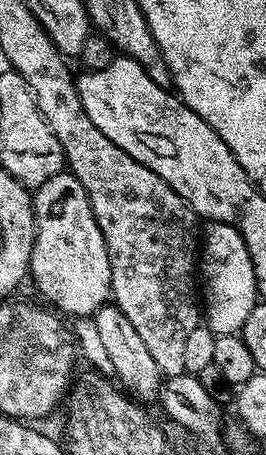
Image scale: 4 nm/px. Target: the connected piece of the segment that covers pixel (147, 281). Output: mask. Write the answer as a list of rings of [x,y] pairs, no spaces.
[[[72,69],[66,74],[21,75],[23,80],[27,80],[27,88],[31,88],[31,92],[35,96],[35,104],[39,108],[39,112],[43,112],[43,120],[47,120],[51,132],[55,132],[55,140],[59,140],[59,144],[63,144],[68,173],[71,172],[77,177],[77,182],[81,185],[80,193],[87,200],[91,200],[91,212],[95,212],[95,220],[99,224],[99,232],[103,232],[103,240],[107,244],[107,256],[111,260],[112,305],[120,308],[123,316],[127,316],[127,320],[131,320],[135,332],[139,332],[143,342],[183,342],[183,340],[187,340],[187,336],[203,322],[203,310],[199,305],[199,219],[197,215],[161,177],[155,172],[151,172],[151,168],[147,168],[143,164],[139,164],[139,160],[127,156],[127,152],[123,152],[123,148],[119,148],[114,142],[107,140],[107,136],[103,136],[103,132],[99,132],[99,128],[95,128],[95,124],[91,124],[91,116],[87,116],[87,112],[83,108],[83,100],[79,100],[75,74]]]

